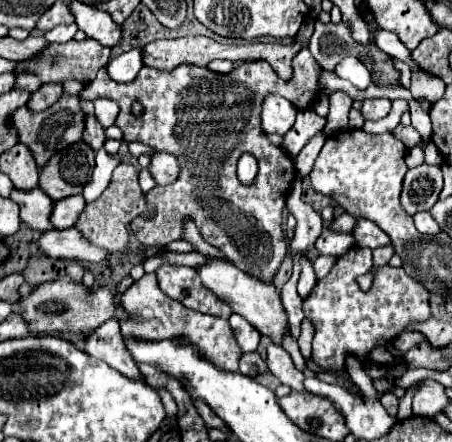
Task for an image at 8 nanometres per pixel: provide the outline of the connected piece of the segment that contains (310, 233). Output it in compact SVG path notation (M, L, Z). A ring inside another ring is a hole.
M288 199L286 207L296 217L296 235L290 243L292 253L308 251L308 247L312 247L322 233L322 219L314 207L302 199Z

